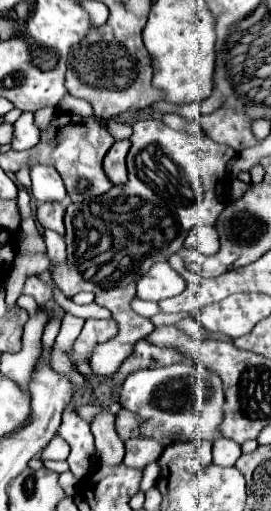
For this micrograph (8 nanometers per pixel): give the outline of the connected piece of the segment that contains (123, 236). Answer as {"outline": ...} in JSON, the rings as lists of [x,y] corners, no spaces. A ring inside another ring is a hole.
{"outline":[[[139,119],[137,123],[133,123],[131,149],[127,155],[129,181],[125,185],[117,185],[117,187],[109,189],[109,193],[103,193],[101,197],[95,197],[93,201],[71,203],[67,207],[67,211],[65,211],[67,261],[53,271],[53,281],[69,299],[73,295],[77,295],[79,291],[95,293],[95,303],[101,307],[107,307],[119,325],[119,333],[111,341],[95,347],[91,361],[89,361],[93,373],[111,377],[121,367],[125,357],[129,357],[133,353],[135,343],[139,339],[145,339],[155,329],[147,317],[141,317],[131,309],[131,299],[135,297],[133,285],[145,271],[149,271],[149,267],[153,263],[167,261],[171,253],[177,253],[195,223],[211,225],[211,227],[217,223],[217,217],[219,217],[217,213],[221,213],[221,209],[225,209],[225,207],[221,205],[217,211],[217,205],[211,201],[213,199],[211,189],[221,187],[221,191],[217,195],[223,195],[223,203],[227,203],[227,199],[225,199],[227,183],[229,183],[227,163],[233,157],[235,157],[235,151],[229,145],[219,145],[211,139],[197,141],[197,137],[189,135],[187,131],[175,131],[175,129],[167,127],[165,123],[161,123],[161,119],[147,119],[147,121]]]}

